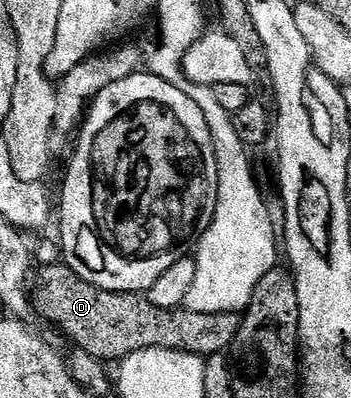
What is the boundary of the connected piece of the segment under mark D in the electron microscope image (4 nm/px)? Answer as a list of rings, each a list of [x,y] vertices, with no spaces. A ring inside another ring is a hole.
[[[64,264],[43,266],[40,273],[32,290],[36,314],[38,310],[39,316],[59,326],[81,353],[91,354],[103,364],[117,363],[141,350],[182,350],[188,356],[226,354],[242,327],[242,318],[228,312],[165,310],[153,306],[149,297],[141,293],[121,294],[96,288],[96,284],[88,284],[88,280],[80,280],[80,276]]]

